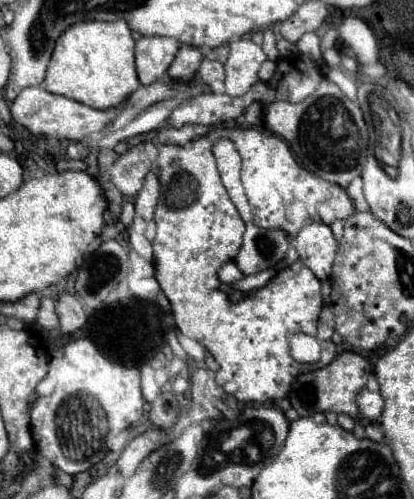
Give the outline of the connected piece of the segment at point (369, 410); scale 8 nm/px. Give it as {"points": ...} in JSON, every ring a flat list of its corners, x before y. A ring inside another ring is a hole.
{"points":[[364,387,364,389,358,393,356,403,358,403,360,411,362,411,368,419,372,419,372,421,376,421,376,419,382,415,382,411,384,411,384,397,382,397,378,391,370,391,368,387]]}

